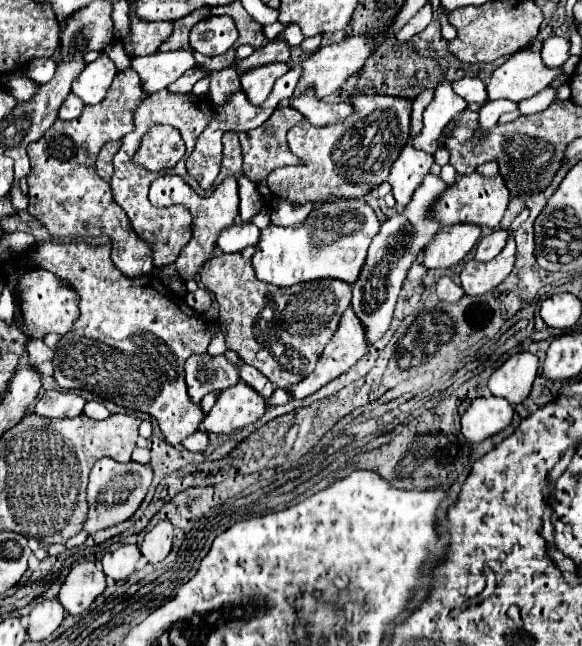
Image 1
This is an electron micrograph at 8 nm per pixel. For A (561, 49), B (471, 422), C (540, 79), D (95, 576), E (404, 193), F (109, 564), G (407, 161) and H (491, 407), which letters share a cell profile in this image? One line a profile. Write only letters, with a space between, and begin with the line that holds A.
A
B H
C
D
E G
F

